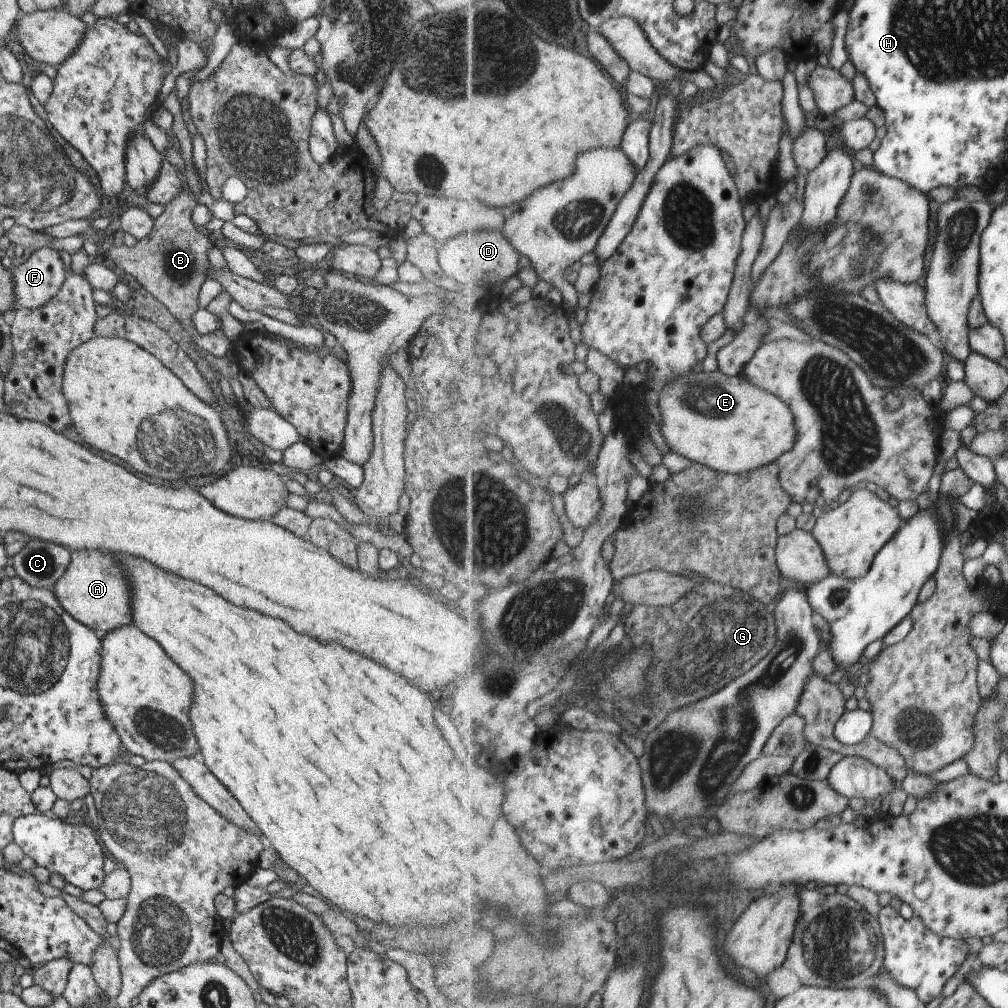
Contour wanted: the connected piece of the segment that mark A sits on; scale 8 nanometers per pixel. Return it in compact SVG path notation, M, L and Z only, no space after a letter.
M73 552L65 572L57 579L52 592L60 607L71 618L95 631L100 639L113 629L133 625L129 583L125 580L117 560L113 560L113 556L105 552Z

